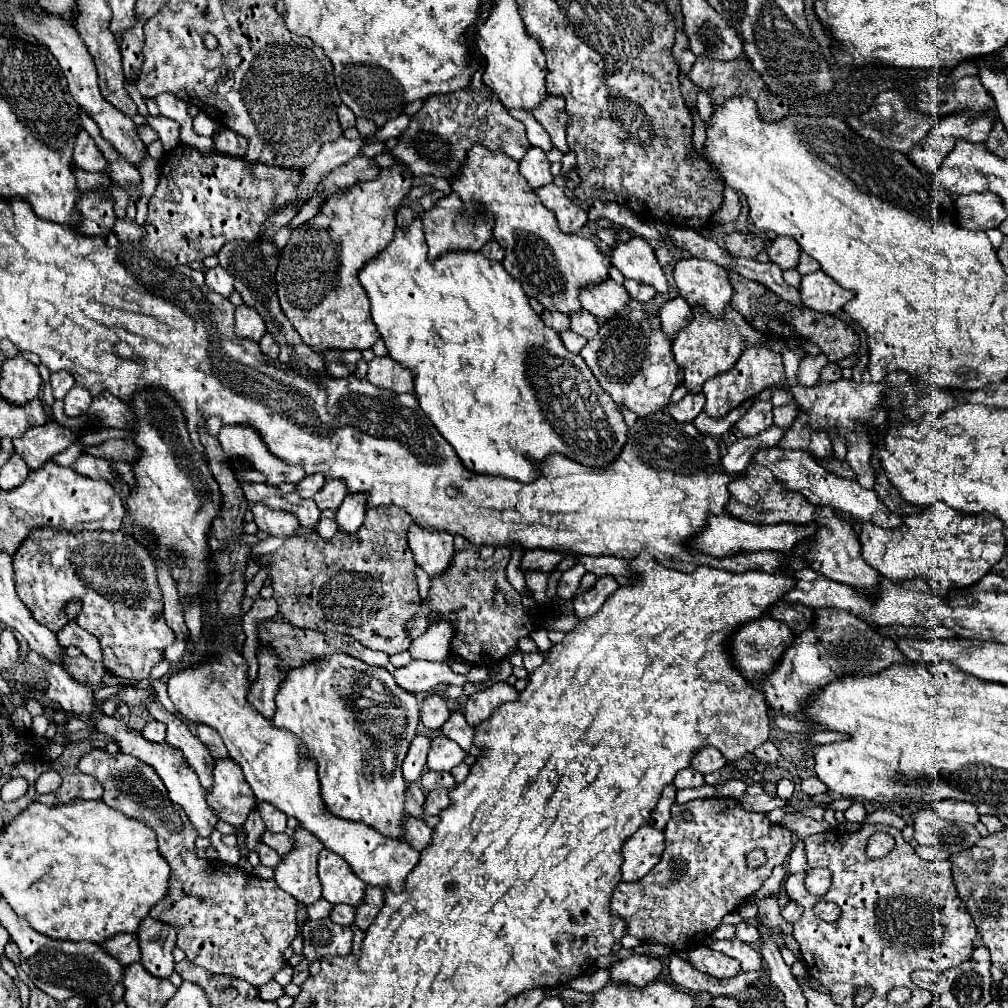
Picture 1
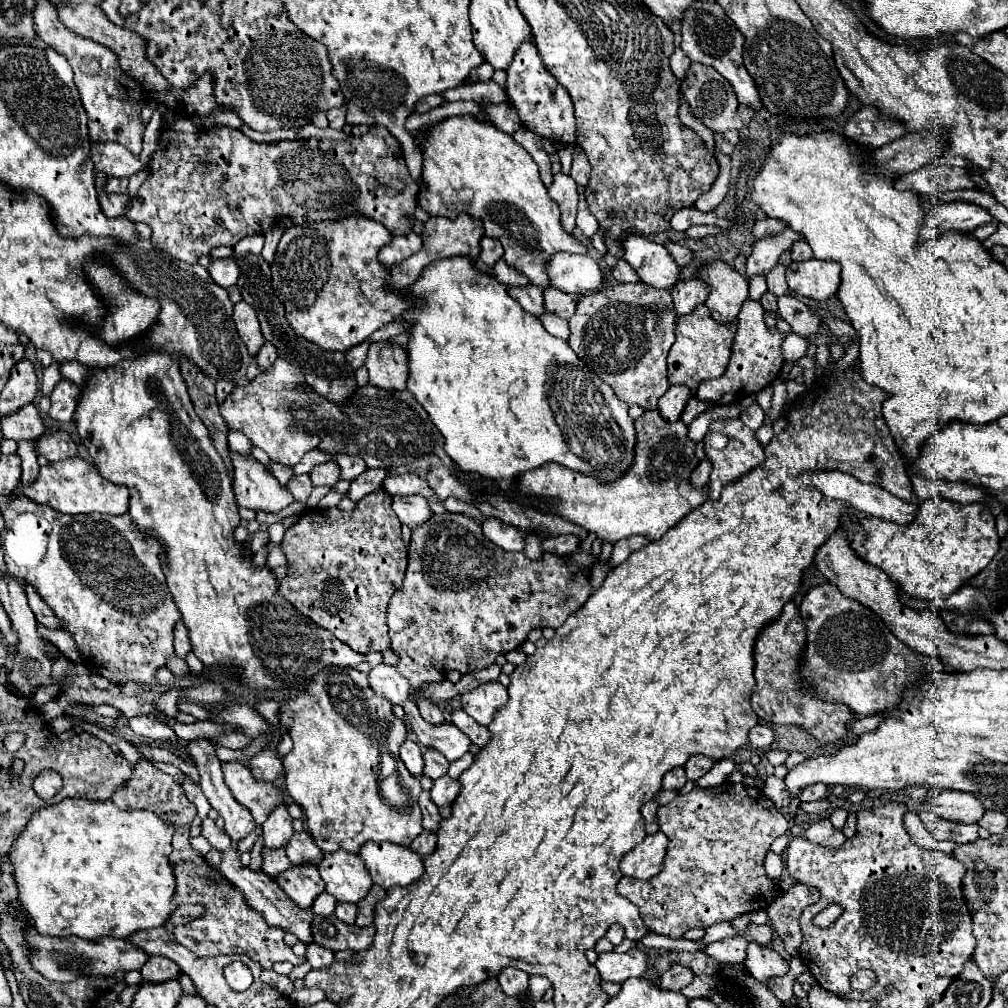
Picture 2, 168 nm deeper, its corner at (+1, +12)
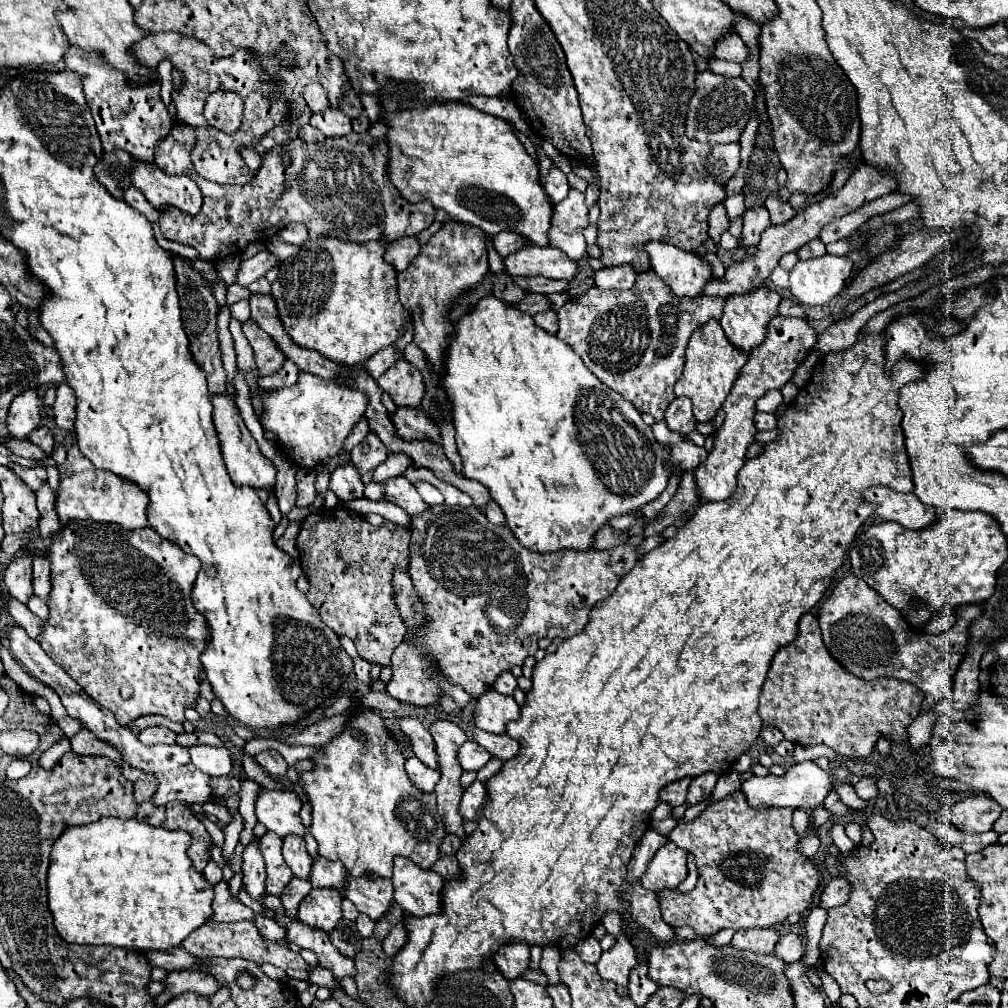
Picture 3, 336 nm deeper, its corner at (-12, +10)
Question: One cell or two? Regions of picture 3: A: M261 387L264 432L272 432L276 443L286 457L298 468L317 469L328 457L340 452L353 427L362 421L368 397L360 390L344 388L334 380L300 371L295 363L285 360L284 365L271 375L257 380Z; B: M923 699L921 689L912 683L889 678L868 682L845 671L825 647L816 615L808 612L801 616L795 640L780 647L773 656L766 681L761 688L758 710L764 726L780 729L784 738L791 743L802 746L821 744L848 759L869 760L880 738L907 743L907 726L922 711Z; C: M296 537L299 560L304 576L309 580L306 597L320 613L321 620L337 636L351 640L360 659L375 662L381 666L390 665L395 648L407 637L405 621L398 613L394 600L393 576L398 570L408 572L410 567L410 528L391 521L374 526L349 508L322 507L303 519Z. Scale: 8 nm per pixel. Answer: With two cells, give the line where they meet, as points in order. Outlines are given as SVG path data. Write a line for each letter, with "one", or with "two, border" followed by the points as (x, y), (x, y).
A: two, border (300, 371), (297, 374), (296, 380), (289, 386), (261, 389)
B: one
C: one

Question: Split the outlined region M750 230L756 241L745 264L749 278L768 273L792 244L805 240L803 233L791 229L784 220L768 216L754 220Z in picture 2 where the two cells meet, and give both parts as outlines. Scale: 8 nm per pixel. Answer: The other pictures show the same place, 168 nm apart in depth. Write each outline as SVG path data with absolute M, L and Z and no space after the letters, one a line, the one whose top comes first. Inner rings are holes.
M764 216L759 220L754 220L751 224L750 230L755 240L760 240L767 237L773 237L780 233L787 226L784 220Z
M786 226L773 237L756 240L747 257L745 273L749 278L758 274L765 275L778 264L778 258L792 248L792 244L801 240L805 240L804 234L791 229L790 226Z

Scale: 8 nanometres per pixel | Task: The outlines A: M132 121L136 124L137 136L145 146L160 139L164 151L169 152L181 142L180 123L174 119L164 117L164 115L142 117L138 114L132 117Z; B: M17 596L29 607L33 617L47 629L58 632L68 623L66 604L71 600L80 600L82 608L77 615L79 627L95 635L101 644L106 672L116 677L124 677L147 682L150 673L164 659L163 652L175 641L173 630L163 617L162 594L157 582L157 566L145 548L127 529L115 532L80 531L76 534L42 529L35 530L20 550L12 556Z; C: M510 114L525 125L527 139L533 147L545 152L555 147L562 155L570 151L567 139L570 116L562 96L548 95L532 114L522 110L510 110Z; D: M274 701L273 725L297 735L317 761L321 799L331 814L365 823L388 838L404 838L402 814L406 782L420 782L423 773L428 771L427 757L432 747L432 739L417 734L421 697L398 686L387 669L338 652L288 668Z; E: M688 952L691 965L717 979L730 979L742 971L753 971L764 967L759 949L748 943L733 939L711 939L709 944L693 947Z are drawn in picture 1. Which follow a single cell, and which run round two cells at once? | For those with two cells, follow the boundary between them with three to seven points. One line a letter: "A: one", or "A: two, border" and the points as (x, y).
A: two, border (136, 126), (138, 124), (148, 124), (158, 138)
B: one
C: two, border (532, 113), (532, 116), (544, 128), (554, 146)
D: two, border (418, 734), (409, 743), (406, 755), (402, 760), (401, 773), (405, 782)
E: two, border (710, 944), (714, 949), (732, 956), (742, 969)

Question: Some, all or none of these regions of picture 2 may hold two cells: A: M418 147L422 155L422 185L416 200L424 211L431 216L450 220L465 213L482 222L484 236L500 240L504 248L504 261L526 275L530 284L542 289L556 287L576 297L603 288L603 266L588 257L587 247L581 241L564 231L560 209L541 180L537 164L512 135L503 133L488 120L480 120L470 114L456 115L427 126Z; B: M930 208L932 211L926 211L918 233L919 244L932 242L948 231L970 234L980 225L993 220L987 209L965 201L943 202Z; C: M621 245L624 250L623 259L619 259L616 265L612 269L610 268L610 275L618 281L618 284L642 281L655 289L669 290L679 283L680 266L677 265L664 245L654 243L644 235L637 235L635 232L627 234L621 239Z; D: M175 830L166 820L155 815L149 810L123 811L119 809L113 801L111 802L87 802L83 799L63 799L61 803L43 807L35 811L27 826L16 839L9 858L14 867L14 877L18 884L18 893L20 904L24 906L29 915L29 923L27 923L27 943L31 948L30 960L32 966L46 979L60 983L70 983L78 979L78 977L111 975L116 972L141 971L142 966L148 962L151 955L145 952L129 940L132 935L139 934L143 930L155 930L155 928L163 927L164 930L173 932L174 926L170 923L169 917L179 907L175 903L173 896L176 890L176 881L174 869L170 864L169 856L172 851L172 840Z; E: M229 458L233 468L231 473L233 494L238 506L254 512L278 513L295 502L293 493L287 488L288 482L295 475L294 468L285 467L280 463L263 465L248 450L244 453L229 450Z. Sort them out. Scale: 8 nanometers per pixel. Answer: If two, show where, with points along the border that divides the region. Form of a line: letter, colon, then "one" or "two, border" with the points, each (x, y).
A: two, border (585, 254), (566, 251), (552, 253), (544, 261), (544, 273), (550, 285)
B: one
C: two, border (623, 257), (634, 269), (640, 280)
D: two, border (30, 921), (41, 934), (53, 937), (74, 935), (90, 940), (98, 937), (128, 940)
E: two, border (268, 466), (271, 474), (286, 488)

